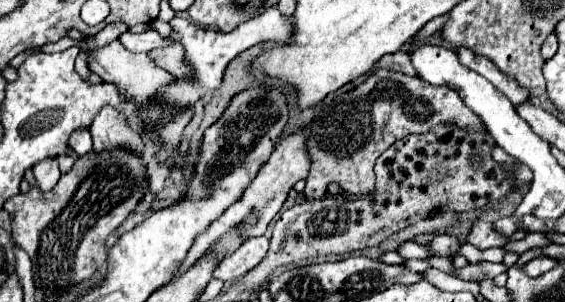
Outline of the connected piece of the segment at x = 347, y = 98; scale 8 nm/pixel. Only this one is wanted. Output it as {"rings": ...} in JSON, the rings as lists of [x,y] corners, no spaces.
{"rings":[[[375,70],[365,82],[337,96],[313,118],[311,136],[307,136],[311,170],[303,194],[309,200],[323,198],[329,182],[339,182],[349,194],[371,194],[371,190],[375,190],[373,166],[379,154],[395,140],[409,134],[425,134],[437,124],[455,124],[469,132],[487,132],[485,124],[463,104],[457,90],[431,86],[421,78],[401,72]]]}

